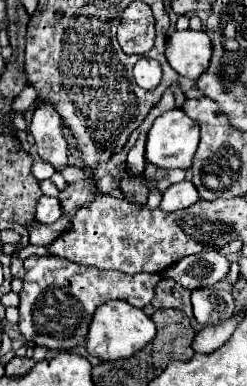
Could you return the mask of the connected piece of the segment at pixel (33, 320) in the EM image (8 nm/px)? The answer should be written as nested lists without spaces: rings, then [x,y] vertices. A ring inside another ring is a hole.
[[[30,256],[24,260],[24,288],[20,292],[20,332],[32,344],[54,352],[86,344],[88,326],[98,306],[108,300],[128,300],[136,308],[146,308],[160,282],[160,274],[124,274],[82,266],[60,256]]]

